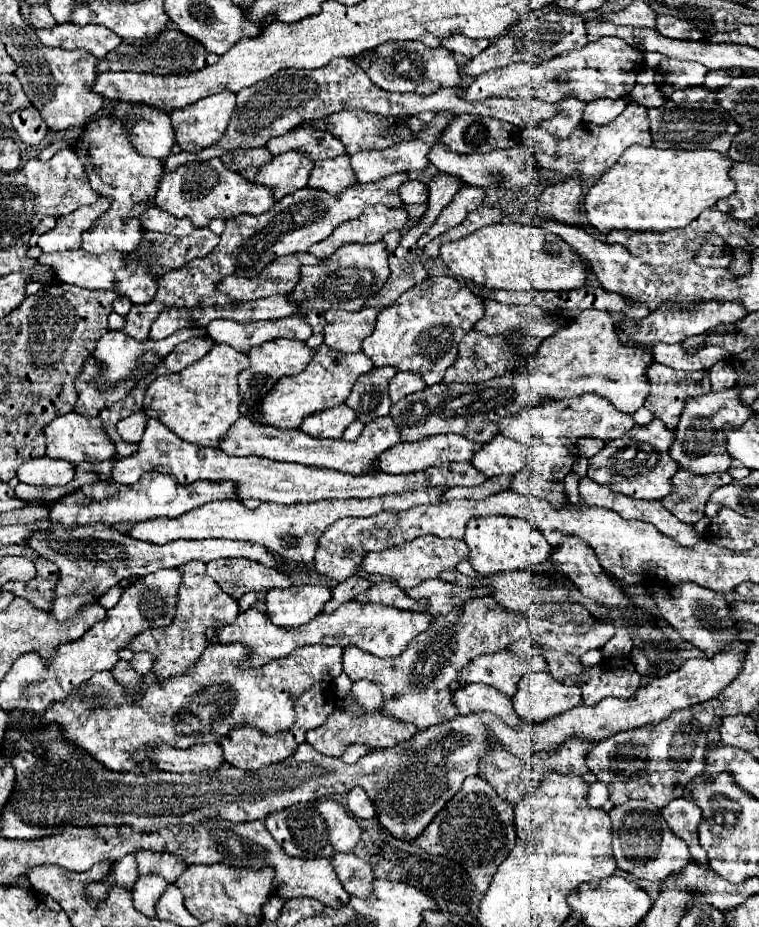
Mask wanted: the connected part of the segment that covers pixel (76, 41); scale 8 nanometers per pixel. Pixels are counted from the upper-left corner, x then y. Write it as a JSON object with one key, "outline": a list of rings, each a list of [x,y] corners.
{"outline":[[[65,22],[47,30],[37,30],[37,36],[43,46],[57,46],[65,50],[85,48],[97,60],[105,58],[105,54],[109,54],[121,44],[121,38],[117,38],[117,34],[113,34],[107,26],[99,24],[77,26],[73,22]]]}

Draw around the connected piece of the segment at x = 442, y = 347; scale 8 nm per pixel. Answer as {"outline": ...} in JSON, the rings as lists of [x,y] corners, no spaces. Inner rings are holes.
{"outline":[[[439,276],[439,278],[427,278],[421,284],[413,286],[409,292],[405,292],[393,306],[387,310],[381,310],[377,316],[375,330],[369,338],[365,338],[365,354],[373,360],[375,366],[393,366],[401,372],[413,372],[421,374],[427,386],[441,382],[445,370],[455,362],[457,358],[457,344],[459,340],[475,326],[475,322],[483,316],[483,300],[475,292],[471,292],[465,284],[451,276]]]}

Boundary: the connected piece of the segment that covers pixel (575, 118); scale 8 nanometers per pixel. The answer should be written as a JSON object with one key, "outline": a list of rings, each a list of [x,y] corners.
{"outline":[[[569,94],[569,98],[563,98],[559,104],[555,104],[559,108],[559,114],[555,114],[549,120],[539,122],[539,128],[547,130],[549,134],[553,134],[555,138],[567,138],[579,124],[583,124],[583,110],[587,106],[587,102],[581,102],[579,98],[573,98],[573,94]]]}

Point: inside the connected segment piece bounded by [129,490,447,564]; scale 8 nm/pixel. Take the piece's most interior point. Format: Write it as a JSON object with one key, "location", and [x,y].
{"location":[270,525]}

